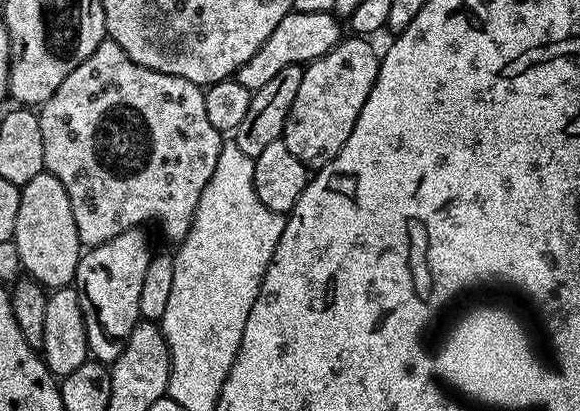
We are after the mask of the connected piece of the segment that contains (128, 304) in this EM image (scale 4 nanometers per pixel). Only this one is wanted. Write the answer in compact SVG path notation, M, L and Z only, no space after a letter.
M140 227L127 229L103 245L88 248L77 266L75 283L83 292L81 307L85 311L89 354L106 365L112 365L119 353L123 353L125 340L141 319L139 296L143 289L143 277L155 254L154 248L149 248L145 233Z

